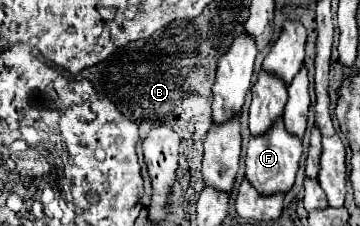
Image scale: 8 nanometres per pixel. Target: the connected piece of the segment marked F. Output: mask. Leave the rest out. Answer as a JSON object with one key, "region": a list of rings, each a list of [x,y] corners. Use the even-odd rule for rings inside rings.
{"region":[[[276,119],[274,127],[270,127],[268,133],[250,137],[246,151],[246,177],[264,195],[272,195],[278,191],[286,193],[294,185],[300,155],[302,155],[302,141],[298,139],[298,135],[290,135],[290,131],[286,131],[282,119]]]}

